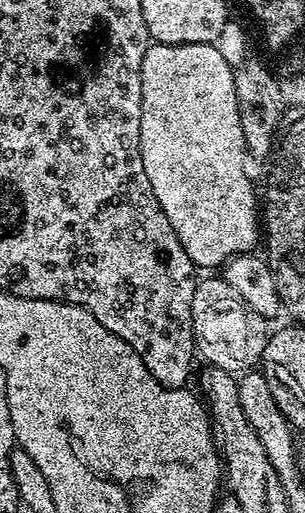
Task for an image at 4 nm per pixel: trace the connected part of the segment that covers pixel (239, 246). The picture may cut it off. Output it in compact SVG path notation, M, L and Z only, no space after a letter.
M150 43L147 54L143 58L143 70L141 71L141 125L139 126L139 150L143 154L143 170L147 170L147 182L151 182L151 190L155 194L155 198L159 202L159 206L163 206L163 214L167 214L167 222L171 222L171 226L175 230L175 234L179 238L179 242L183 246L183 250L187 250L187 258L191 258L191 262L198 269L213 268L209 270L217 270L225 265L233 256L241 256L244 252L253 252L256 249L257 239L259 241L263 236L263 224L259 219L259 206L257 210L257 196L253 193L253 184L249 181L249 176L245 173L245 160L247 161L247 153L245 151L245 139L243 138L243 126L239 122L239 106L235 102L235 78L233 73L234 65L227 62L227 58L223 58L223 54L217 49L216 43L212 44L159 44Z

